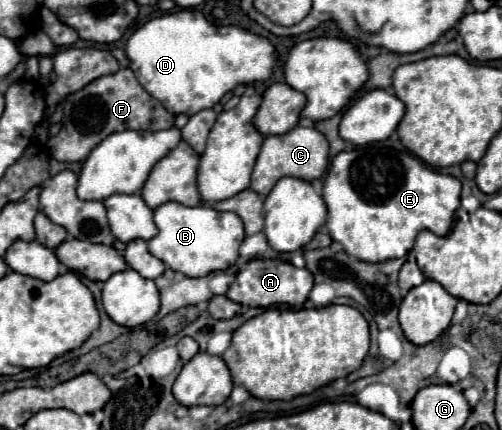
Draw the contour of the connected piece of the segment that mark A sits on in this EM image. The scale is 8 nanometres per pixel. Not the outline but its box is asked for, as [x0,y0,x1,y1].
[227,260,313,308]

